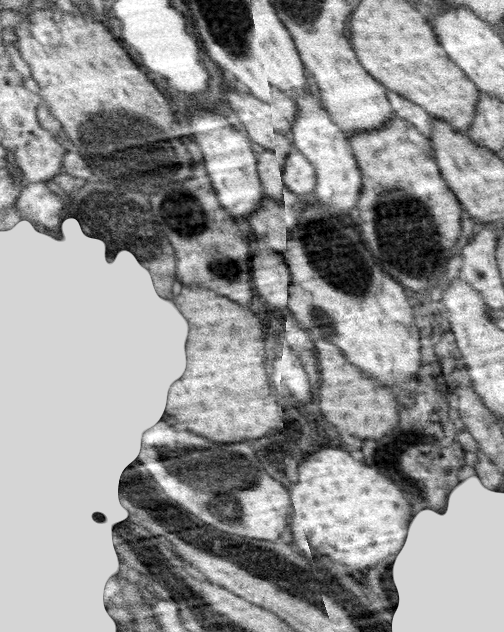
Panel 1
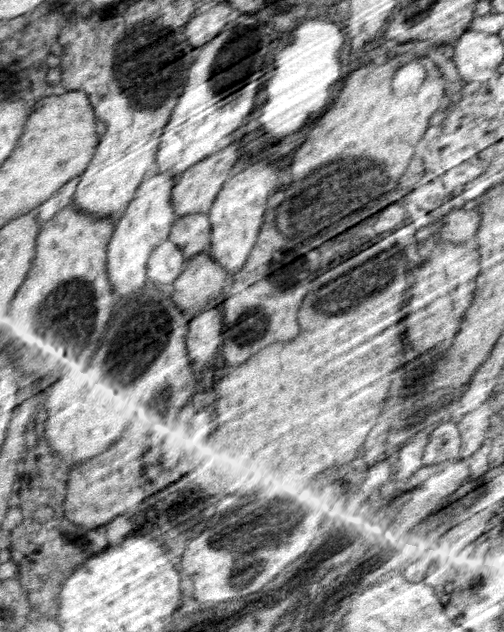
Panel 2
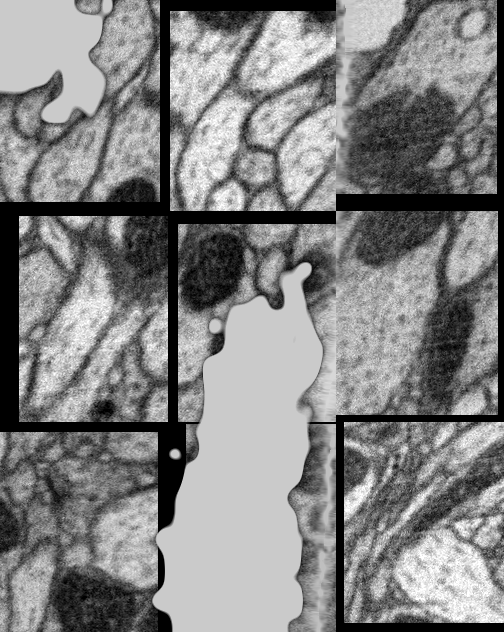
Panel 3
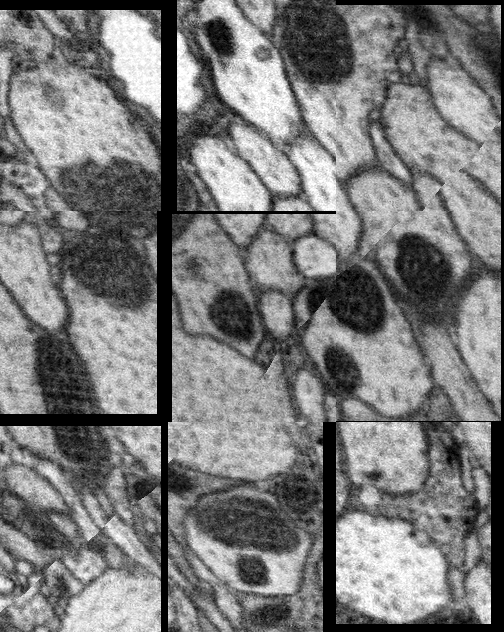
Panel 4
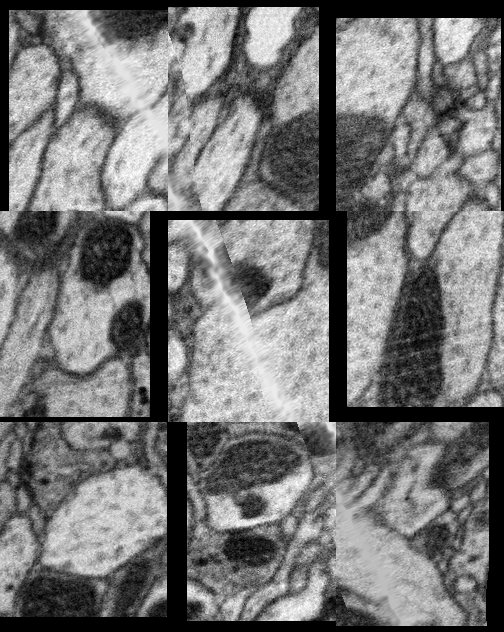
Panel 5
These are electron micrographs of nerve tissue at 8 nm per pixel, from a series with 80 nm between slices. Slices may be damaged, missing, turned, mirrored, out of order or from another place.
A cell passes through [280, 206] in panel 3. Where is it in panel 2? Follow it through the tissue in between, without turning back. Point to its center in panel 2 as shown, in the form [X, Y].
[201, 281]

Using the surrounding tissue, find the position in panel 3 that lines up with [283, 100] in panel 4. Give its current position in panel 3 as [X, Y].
[272, 41]

